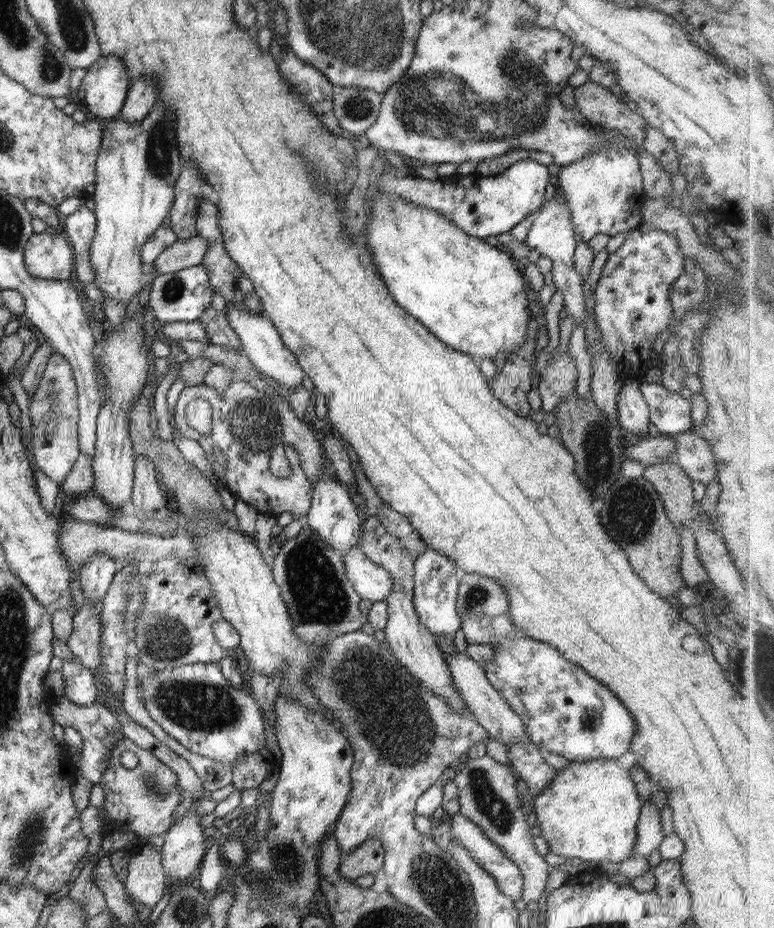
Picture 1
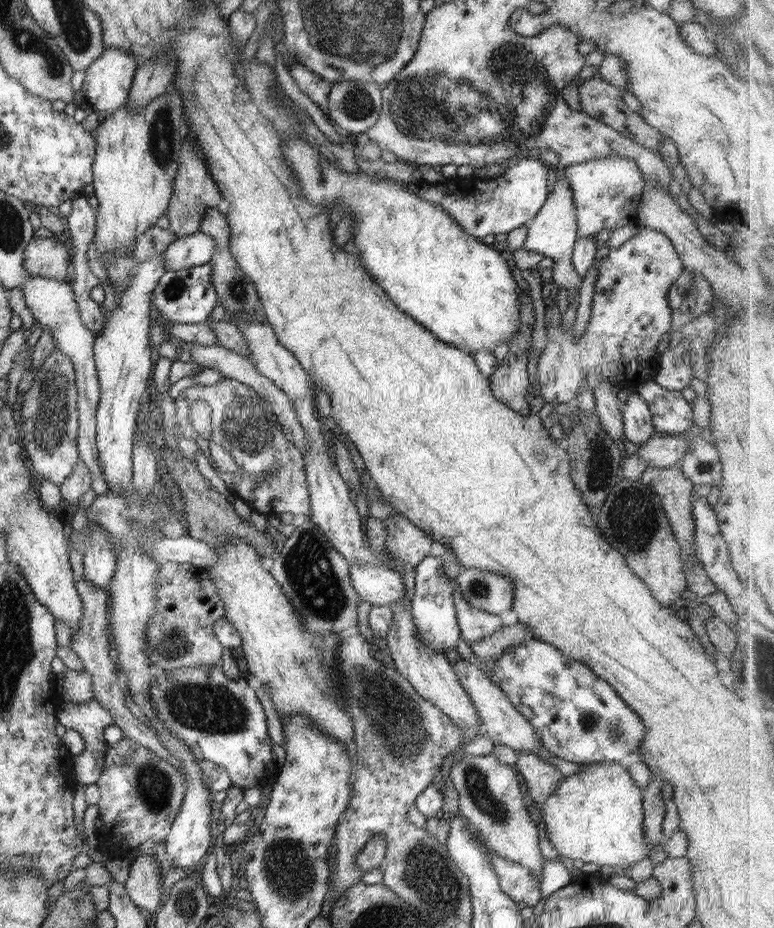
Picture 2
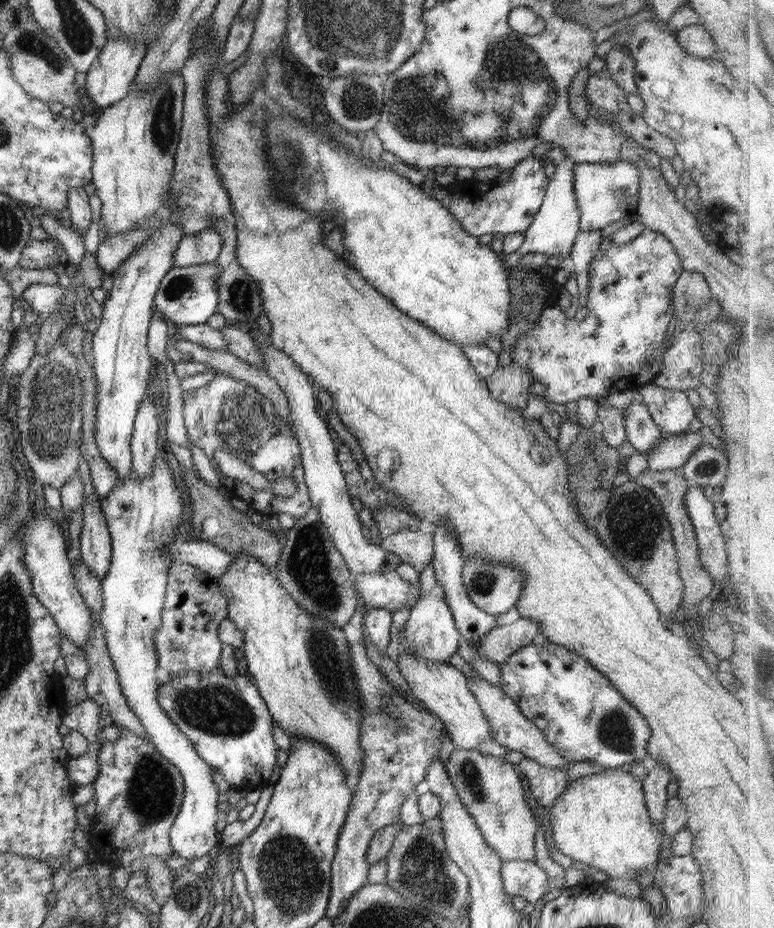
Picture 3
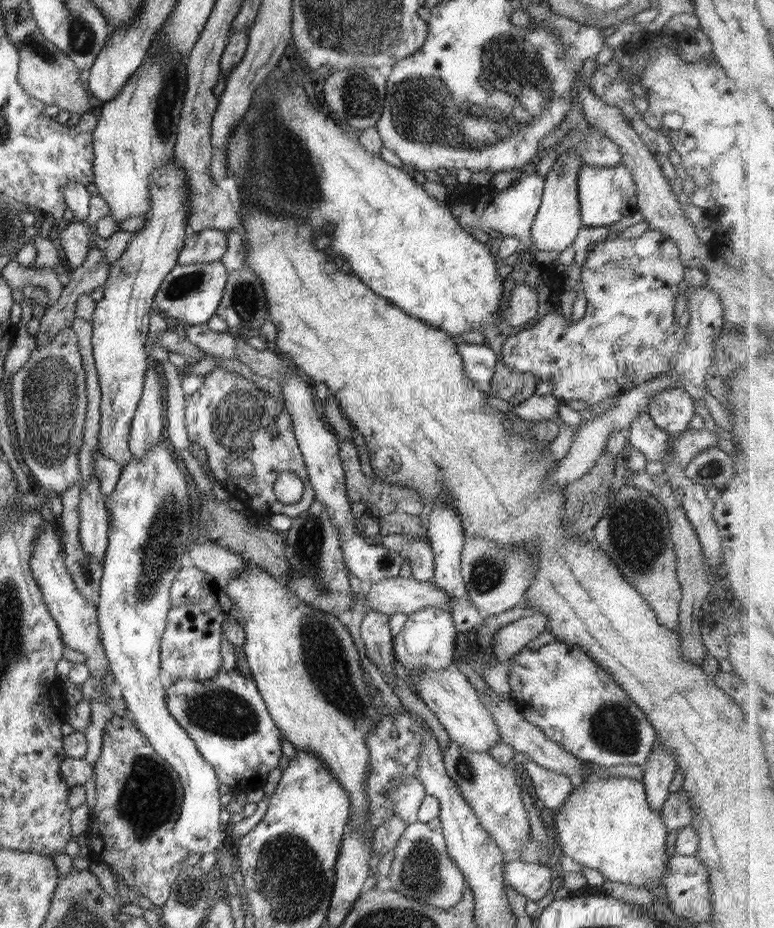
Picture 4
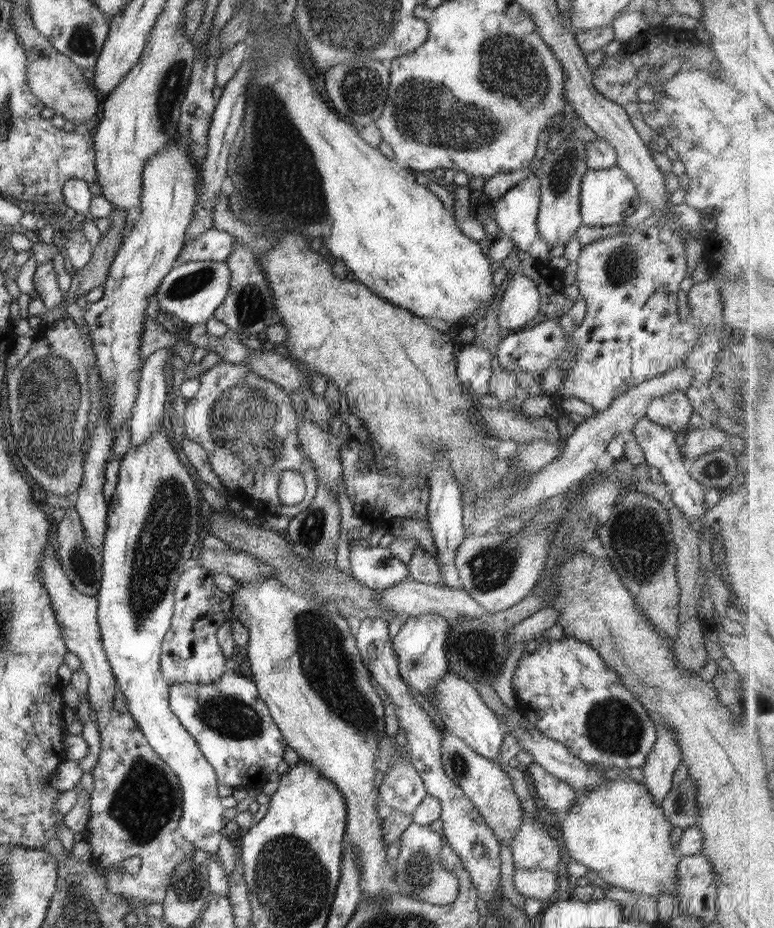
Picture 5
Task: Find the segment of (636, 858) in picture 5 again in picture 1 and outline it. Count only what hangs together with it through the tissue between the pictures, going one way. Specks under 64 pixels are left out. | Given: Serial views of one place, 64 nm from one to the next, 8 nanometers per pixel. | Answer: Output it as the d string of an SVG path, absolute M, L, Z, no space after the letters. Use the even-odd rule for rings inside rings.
M598 758L586 762L569 761L565 770L557 776L534 799L537 821L542 827L542 836L550 846L549 851L567 860L580 860L584 865L601 862L624 862L635 856L637 844L636 826L642 808L636 786L629 770L618 766L616 758Z

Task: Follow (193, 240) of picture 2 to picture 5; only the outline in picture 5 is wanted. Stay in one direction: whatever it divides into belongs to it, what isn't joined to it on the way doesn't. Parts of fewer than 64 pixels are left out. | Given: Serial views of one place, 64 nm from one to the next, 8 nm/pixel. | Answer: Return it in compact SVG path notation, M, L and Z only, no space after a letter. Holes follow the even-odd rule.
M211 228L197 240L186 242L177 263L225 262L232 253L235 240L230 234Z

